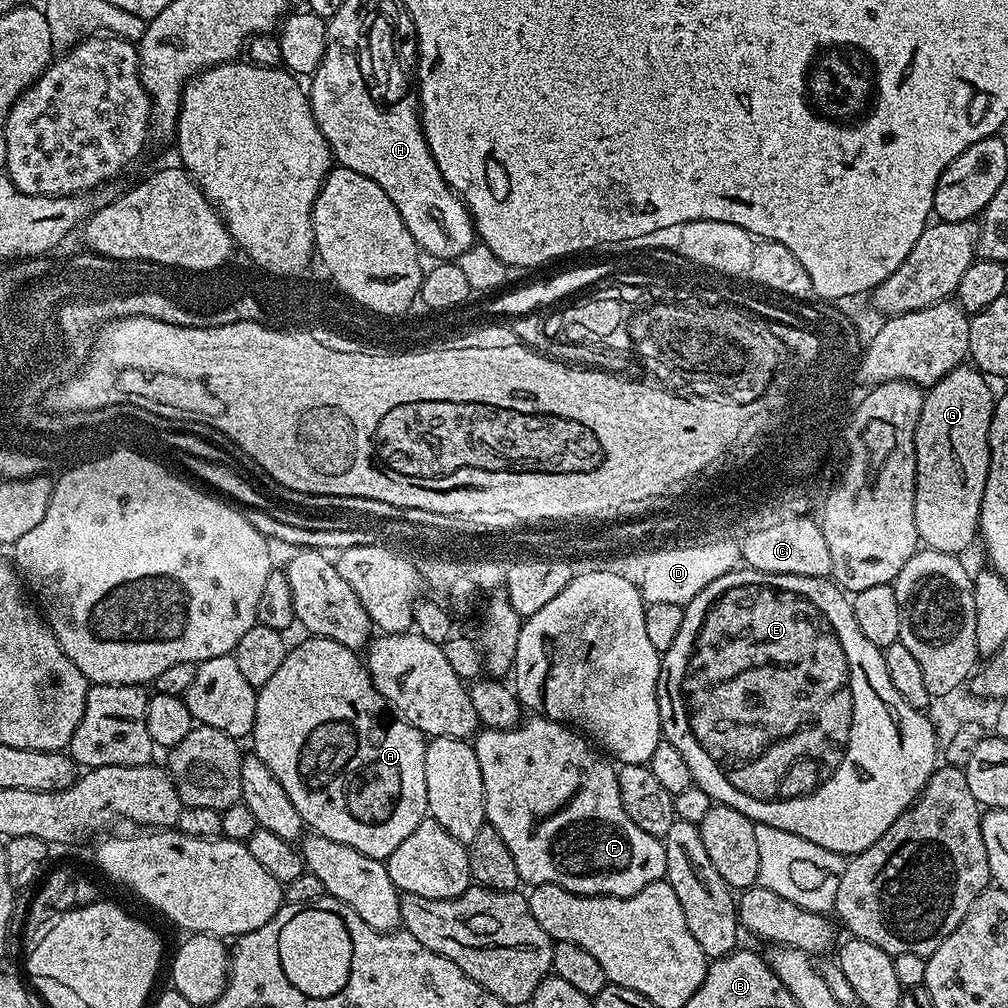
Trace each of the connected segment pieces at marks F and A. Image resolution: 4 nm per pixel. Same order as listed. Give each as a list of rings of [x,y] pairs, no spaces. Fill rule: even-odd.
[[[532,714],[521,719],[514,728],[477,731],[474,747],[478,770],[482,770],[484,815],[487,823],[502,834],[502,842],[510,849],[514,866],[518,866],[525,885],[557,884],[583,896],[633,896],[656,880],[665,879],[663,839],[646,834],[646,830],[639,828],[634,818],[626,814],[617,769],[577,729]]]
[[[321,636],[304,638],[304,641],[297,648],[295,645],[282,662],[282,666],[278,666],[274,678],[270,678],[270,682],[263,684],[257,691],[256,717],[254,718],[250,743],[256,747],[253,748],[254,754],[258,758],[262,758],[262,762],[266,762],[266,766],[270,766],[270,774],[274,774],[274,778],[278,778],[278,782],[282,782],[282,790],[286,790],[286,794],[290,794],[290,802],[294,802],[294,810],[298,810],[305,825],[315,835],[325,836],[334,842],[342,842],[342,846],[354,846],[354,850],[358,850],[375,860],[387,861],[388,856],[394,854],[394,850],[398,850],[398,845],[413,832],[414,826],[418,826],[418,822],[422,822],[428,816],[428,799],[426,798],[428,740],[423,732],[419,732],[417,728],[399,718],[393,719],[393,724],[388,724],[385,728],[380,725],[380,715],[386,712],[384,699],[382,694],[378,694],[378,690],[372,685],[365,661],[361,657],[359,660],[356,656],[359,655],[353,649]]]

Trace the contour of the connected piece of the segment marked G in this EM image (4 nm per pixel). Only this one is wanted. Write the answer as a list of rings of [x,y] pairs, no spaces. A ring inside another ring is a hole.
[[[961,366],[955,368],[950,374],[946,374],[946,378],[942,378],[937,384],[931,385],[925,391],[924,394],[924,405],[922,406],[922,414],[918,418],[918,426],[916,427],[916,493],[914,494],[914,522],[918,526],[918,534],[920,535],[920,544],[924,548],[933,548],[939,552],[951,552],[953,554],[964,554],[964,551],[971,546],[972,543],[977,543],[978,533],[980,531],[980,511],[982,510],[982,490],[986,490],[986,474],[990,470],[990,418],[992,417],[992,405],[994,403],[994,391],[990,385],[989,377],[985,376],[979,368],[975,366]]]

